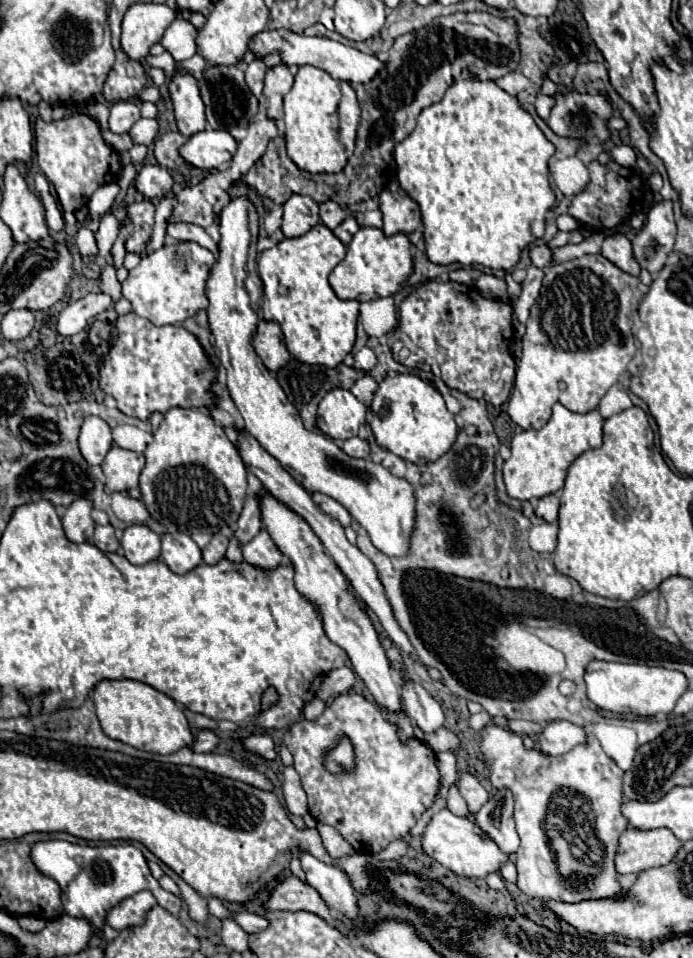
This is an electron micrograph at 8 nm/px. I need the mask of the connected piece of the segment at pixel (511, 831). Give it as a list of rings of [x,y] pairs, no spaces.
[[[498,790],[494,798],[490,798],[476,814],[474,824],[492,840],[498,844],[498,848],[504,854],[514,854],[518,850],[520,838],[514,828],[512,818],[514,800],[510,790]]]

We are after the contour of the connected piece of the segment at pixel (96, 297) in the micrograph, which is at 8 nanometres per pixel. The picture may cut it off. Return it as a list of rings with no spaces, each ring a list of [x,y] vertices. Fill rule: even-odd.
[[[88,294],[78,302],[68,304],[56,320],[58,334],[64,338],[70,338],[74,334],[84,332],[88,328],[90,318],[106,310],[110,304],[112,304],[112,298],[106,294]]]

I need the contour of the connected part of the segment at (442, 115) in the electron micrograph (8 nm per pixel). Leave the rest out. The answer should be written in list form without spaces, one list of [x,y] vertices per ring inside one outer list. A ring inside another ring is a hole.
[[[462,72],[460,80],[454,82],[448,92],[444,94],[444,98],[438,104],[432,104],[430,108],[422,110],[422,114],[418,116],[418,124],[414,128],[414,132],[402,140],[396,146],[396,166],[398,166],[398,182],[400,188],[418,202],[420,212],[422,212],[422,224],[424,224],[424,240],[426,240],[426,252],[428,258],[434,264],[452,264],[452,262],[460,262],[460,264],[480,264],[492,270],[510,270],[518,264],[520,260],[520,252],[532,244],[534,240],[544,236],[544,228],[546,228],[546,212],[550,210],[550,206],[554,204],[554,192],[550,188],[550,180],[548,180],[548,160],[554,154],[554,146],[546,140],[546,136],[540,132],[540,128],[534,124],[532,116],[522,110],[522,106],[518,104],[518,100],[510,94],[506,94],[502,88],[498,88],[492,80],[480,82],[480,80],[472,80],[468,72]]]

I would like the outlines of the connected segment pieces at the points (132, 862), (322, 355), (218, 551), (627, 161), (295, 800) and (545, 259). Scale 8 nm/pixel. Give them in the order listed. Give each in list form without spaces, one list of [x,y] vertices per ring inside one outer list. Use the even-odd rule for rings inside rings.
[[[132,844],[118,846],[96,846],[96,856],[92,856],[92,868],[84,868],[84,872],[76,872],[72,880],[68,880],[68,888],[64,888],[66,898],[62,898],[64,912],[68,916],[86,918],[94,928],[104,924],[104,912],[108,912],[120,900],[134,896],[140,890],[150,890],[156,902],[166,908],[170,914],[178,914],[182,908],[182,900],[164,888],[160,888],[158,880],[152,876],[144,854]]]
[[[324,224],[314,226],[298,238],[284,238],[258,258],[258,274],[264,282],[262,314],[268,322],[278,322],[286,338],[286,348],[304,364],[336,368],[356,342],[356,320],[360,302],[340,300],[328,284],[328,274],[344,258],[346,246]]]
[[[216,534],[216,536],[212,538],[212,542],[202,550],[204,562],[206,562],[206,564],[218,564],[218,562],[224,558],[226,548],[228,548],[228,538],[222,536],[222,534]]]
[[[614,146],[612,148],[612,158],[618,164],[624,164],[626,168],[634,168],[636,166],[636,152],[630,146]]]
[[[292,766],[284,768],[284,800],[286,800],[286,808],[294,814],[294,816],[304,816],[308,814],[306,808],[306,792],[300,784],[300,776]]]
[[[540,244],[540,246],[534,246],[530,250],[530,260],[534,266],[538,268],[546,268],[548,264],[552,264],[552,248],[548,244]]]

